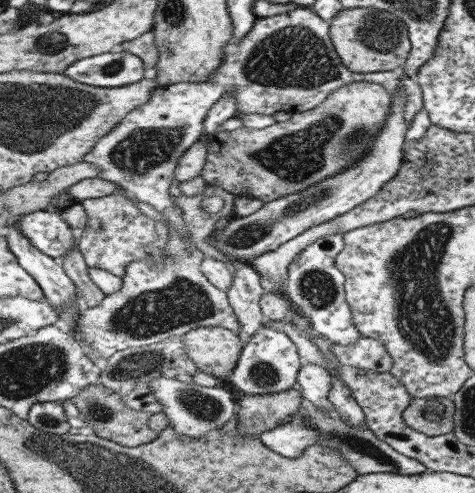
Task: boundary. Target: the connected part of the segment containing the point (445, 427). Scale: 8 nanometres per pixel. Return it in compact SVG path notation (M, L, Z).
M412 398L403 410L403 421L411 429L436 437L452 433L455 428L455 406L452 398Z

